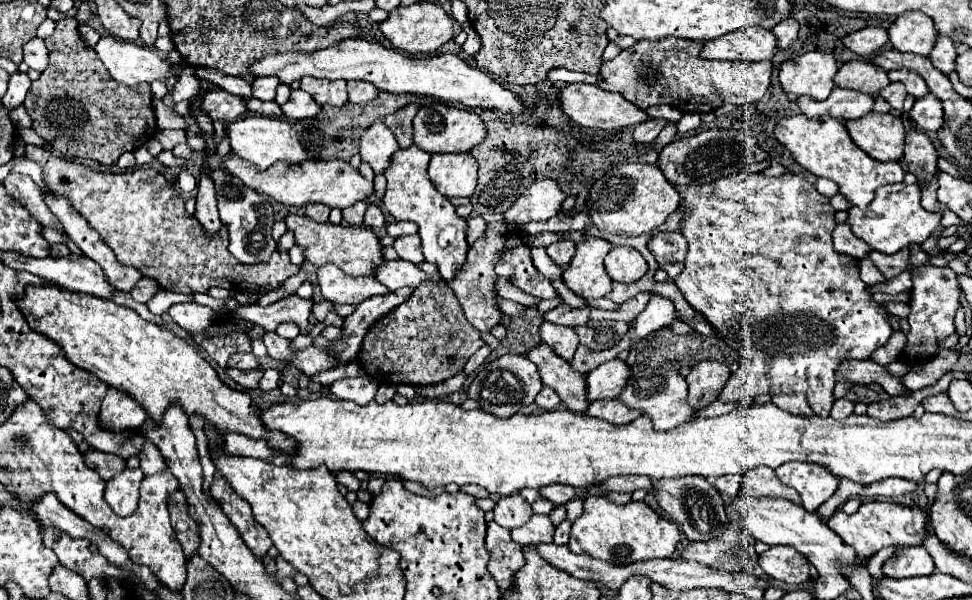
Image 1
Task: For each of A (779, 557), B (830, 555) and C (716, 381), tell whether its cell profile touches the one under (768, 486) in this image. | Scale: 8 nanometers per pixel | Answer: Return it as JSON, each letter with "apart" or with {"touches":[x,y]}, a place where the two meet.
{"A":"apart","B":{"touches":[772,497]},"C":"apart"}

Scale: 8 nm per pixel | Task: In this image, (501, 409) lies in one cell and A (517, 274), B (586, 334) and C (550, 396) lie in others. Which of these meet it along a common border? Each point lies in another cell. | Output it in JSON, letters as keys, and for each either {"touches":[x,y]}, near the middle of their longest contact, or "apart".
{"A":"apart","B":"apart","C":{"touches":[538,392]}}

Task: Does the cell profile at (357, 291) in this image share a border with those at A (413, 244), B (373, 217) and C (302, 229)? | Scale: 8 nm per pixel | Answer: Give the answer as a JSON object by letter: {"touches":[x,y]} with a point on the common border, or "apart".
{"A":"apart","B":"apart","C":{"touches":[344,272]}}

